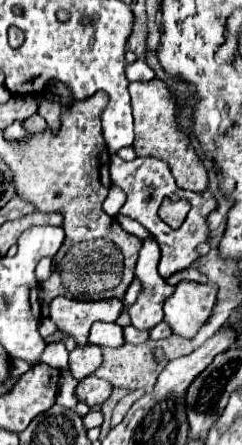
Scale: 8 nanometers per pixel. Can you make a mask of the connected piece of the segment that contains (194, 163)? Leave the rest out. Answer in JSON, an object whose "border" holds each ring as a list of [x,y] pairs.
{"border":[[[154,78],[150,82],[132,82],[130,84],[132,96],[132,116],[134,116],[134,150],[138,156],[154,156],[168,162],[178,188],[192,190],[196,194],[204,194],[208,190],[208,172],[194,150],[190,150],[188,134],[184,134],[178,126],[178,106],[172,98],[168,86]]]}

